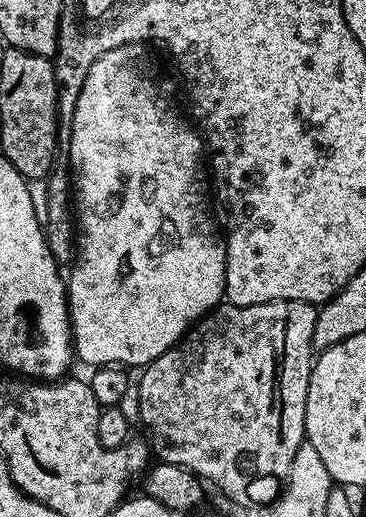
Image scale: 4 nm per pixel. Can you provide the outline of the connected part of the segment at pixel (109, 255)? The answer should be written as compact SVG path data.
M130 43L124 47L118 47L113 49L109 53L105 53L97 61L93 61L93 65L89 69L89 73L85 77L85 85L81 85L81 93L77 97L75 102L75 112L73 113L73 121L71 122L71 141L69 144L69 150L71 150L71 163L69 162L69 171L73 176L73 207L77 212L77 250L73 256L73 266L70 268L71 276L68 274L65 279L65 286L67 289L67 313L71 321L71 337L73 340L73 351L83 363L88 363L88 368L94 369L96 367L109 367L112 365L118 365L124 369L142 369L147 364L152 363L157 357L161 357L161 353L165 353L173 346L174 343L179 342L204 315L216 310L220 306L221 300L224 298L225 292L223 286L225 285L225 273L227 272L227 249L225 246L224 236L221 234L220 228L217 226L216 220L213 218L213 211L207 208L207 199L209 203L209 191L203 188L203 179L199 176L199 170L204 170L205 167L205 144L203 136L194 126L191 127L185 120L179 116L177 108L171 104L171 99L165 92L159 88L159 83L153 76L147 72L147 67L143 64L143 50L142 46Z

